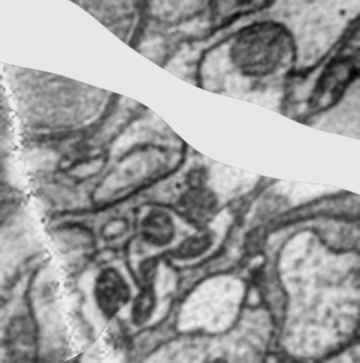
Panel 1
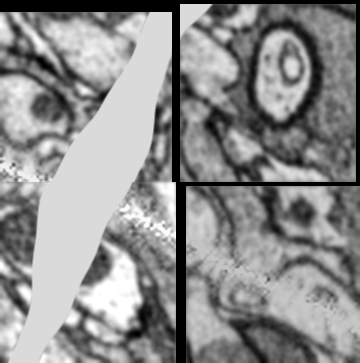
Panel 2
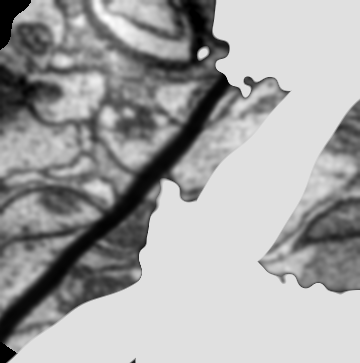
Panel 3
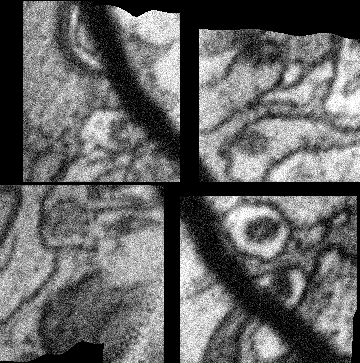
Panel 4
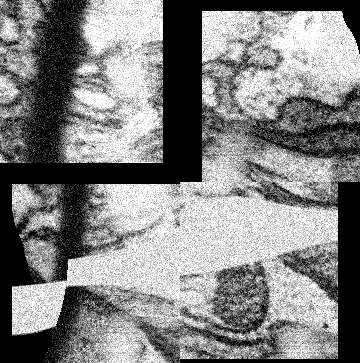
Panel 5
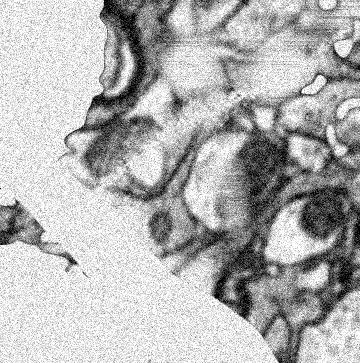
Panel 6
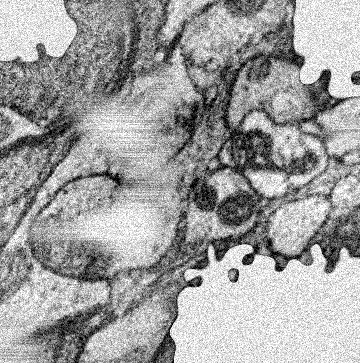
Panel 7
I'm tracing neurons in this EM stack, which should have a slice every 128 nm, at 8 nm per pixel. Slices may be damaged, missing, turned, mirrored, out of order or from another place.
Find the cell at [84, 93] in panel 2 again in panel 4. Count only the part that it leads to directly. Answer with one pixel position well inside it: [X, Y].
[293, 74]

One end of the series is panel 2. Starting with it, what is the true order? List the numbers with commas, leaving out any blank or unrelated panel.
2, 3, 6, 4, 1, 5, 7

